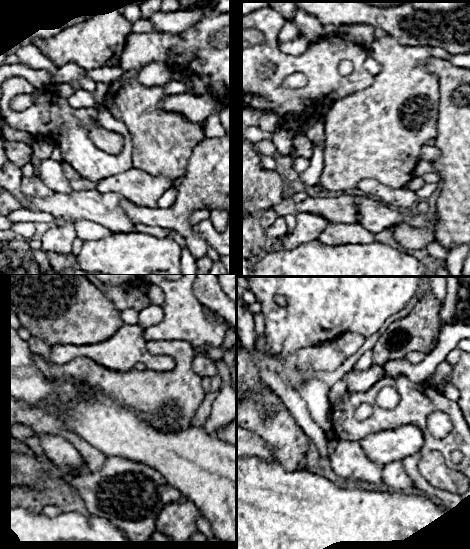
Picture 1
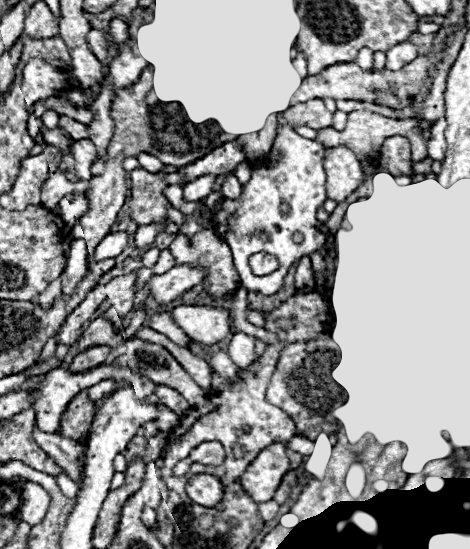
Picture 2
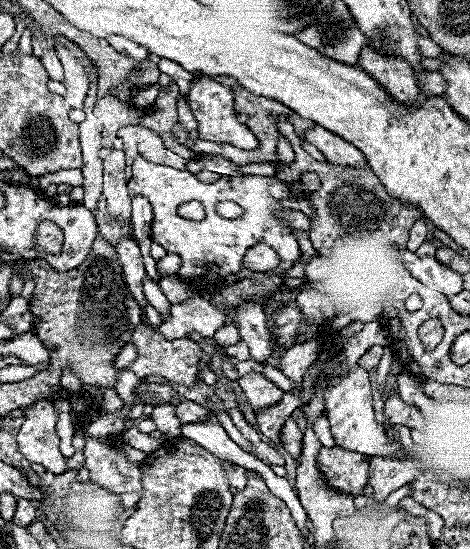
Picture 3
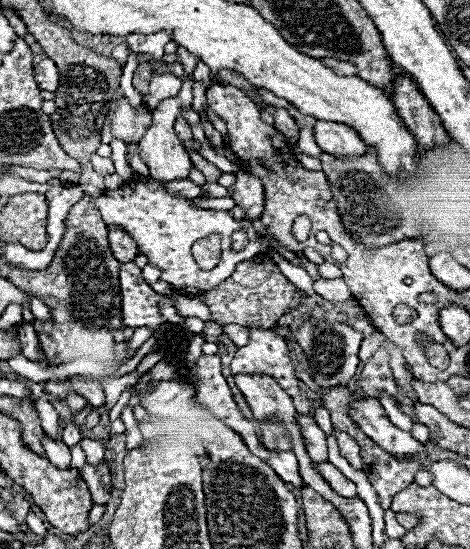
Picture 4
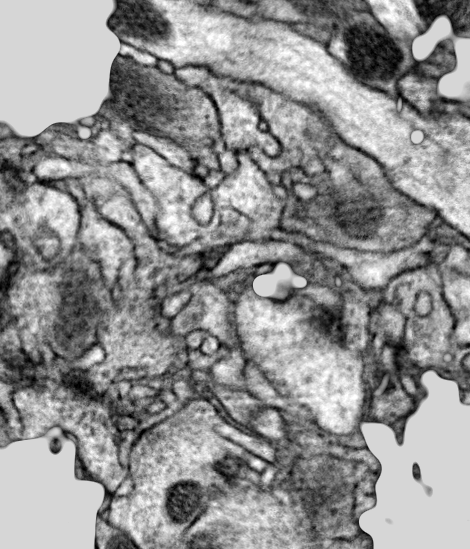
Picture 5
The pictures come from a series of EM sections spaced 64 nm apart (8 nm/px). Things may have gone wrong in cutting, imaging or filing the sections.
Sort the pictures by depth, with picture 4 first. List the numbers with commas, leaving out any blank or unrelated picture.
4, 2, 3, 5, 1

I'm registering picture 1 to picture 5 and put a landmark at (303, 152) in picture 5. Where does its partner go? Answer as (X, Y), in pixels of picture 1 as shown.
(185, 385)

